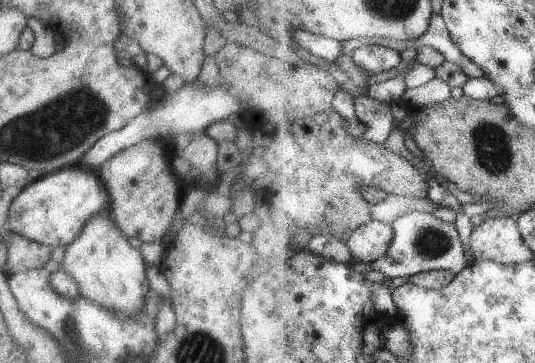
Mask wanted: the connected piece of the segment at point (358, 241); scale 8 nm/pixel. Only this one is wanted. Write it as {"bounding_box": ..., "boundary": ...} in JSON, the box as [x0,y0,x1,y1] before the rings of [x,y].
{"bounding_box":[347,220,394,265],"boundary":[[[372,220],[356,228],[347,244],[353,253],[354,261],[371,265],[388,253],[394,236],[392,224]]]}

